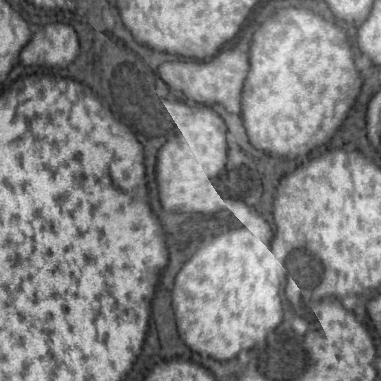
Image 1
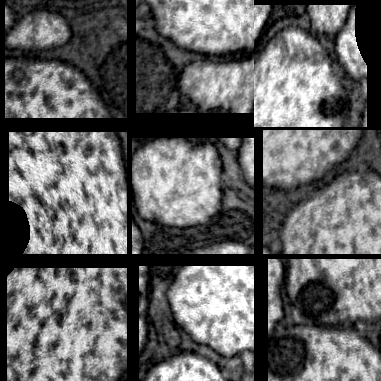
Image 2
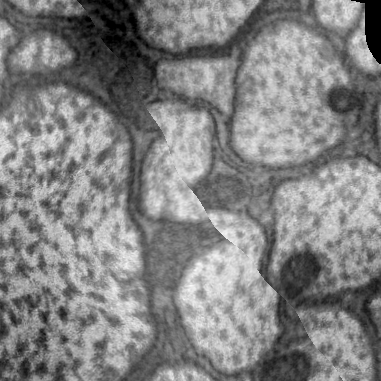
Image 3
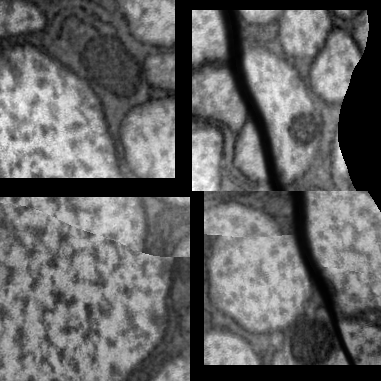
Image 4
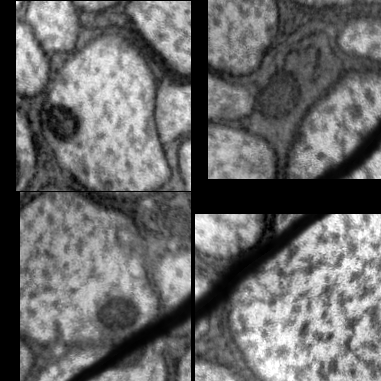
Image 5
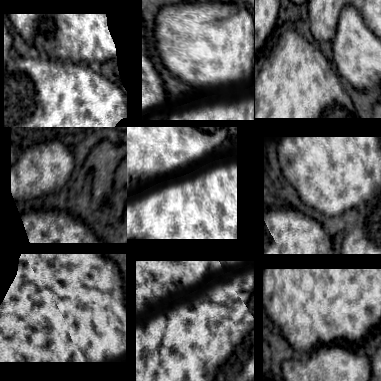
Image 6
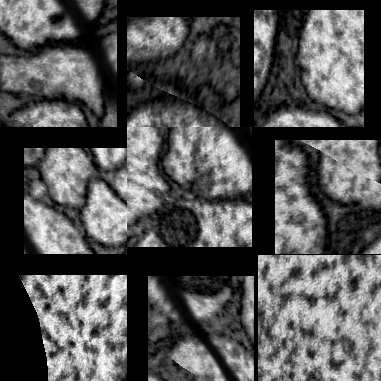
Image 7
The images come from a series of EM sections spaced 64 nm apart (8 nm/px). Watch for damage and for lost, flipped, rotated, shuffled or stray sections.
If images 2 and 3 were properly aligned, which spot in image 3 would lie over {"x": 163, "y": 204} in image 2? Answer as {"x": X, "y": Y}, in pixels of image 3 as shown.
{"x": 176, "y": 197}

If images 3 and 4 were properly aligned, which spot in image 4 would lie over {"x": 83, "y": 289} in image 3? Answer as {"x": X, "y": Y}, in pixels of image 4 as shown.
{"x": 111, "y": 278}

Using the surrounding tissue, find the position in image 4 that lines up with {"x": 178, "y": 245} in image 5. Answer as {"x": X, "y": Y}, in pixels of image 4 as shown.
{"x": 249, "y": 204}

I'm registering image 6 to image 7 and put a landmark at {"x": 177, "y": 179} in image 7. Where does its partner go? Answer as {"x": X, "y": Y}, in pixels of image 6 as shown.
{"x": 21, "y": 31}

